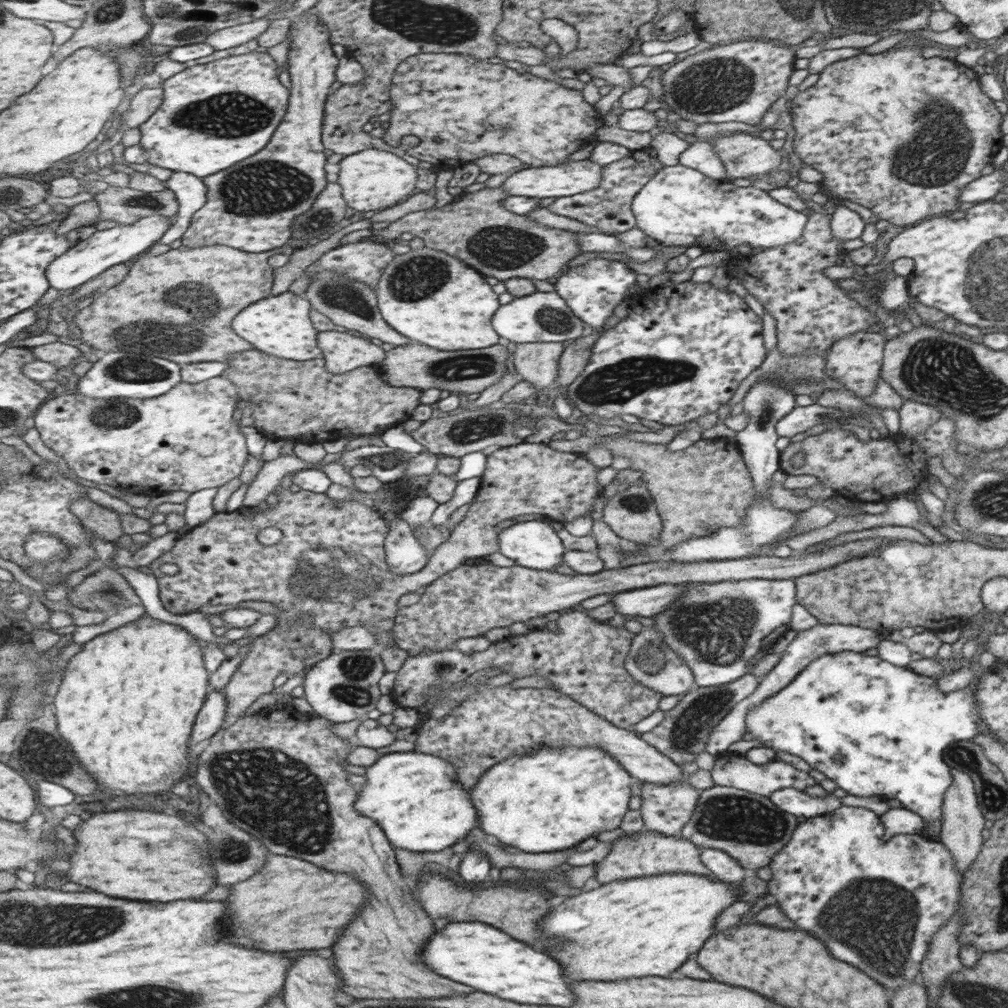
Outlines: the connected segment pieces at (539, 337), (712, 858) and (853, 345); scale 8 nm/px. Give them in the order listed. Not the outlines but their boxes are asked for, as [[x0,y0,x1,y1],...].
[[493,291,582,345],[700,847,743,883],[824,331,887,397]]

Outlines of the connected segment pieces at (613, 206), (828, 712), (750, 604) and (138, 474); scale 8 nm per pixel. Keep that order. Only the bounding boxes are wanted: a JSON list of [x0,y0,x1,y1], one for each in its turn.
[[547,148,663,235],[747,651,982,834],[652,578,795,687],[31,375,249,496]]

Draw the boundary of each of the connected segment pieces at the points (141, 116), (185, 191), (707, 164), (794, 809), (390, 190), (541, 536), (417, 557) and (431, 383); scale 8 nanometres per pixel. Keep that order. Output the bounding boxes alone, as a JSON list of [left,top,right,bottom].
[[121,87,164,128],[161,171,209,245],[678,138,729,181],[768,788,841,819],[338,149,417,212],[499,519,565,570],[384,518,429,576],[375,343,508,395]]

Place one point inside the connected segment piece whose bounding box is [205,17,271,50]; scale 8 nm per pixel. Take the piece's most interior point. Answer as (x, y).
(238, 35)

